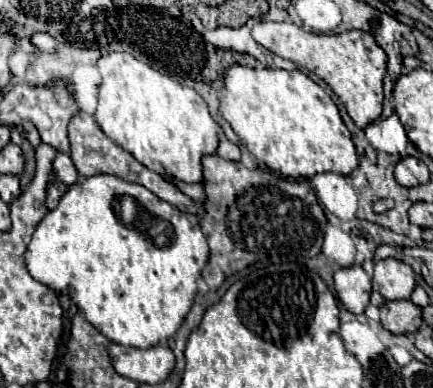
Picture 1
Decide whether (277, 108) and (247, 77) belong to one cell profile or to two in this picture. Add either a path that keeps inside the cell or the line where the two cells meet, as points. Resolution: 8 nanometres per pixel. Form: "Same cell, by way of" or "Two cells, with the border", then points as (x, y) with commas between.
Same cell, by way of (277, 106)

